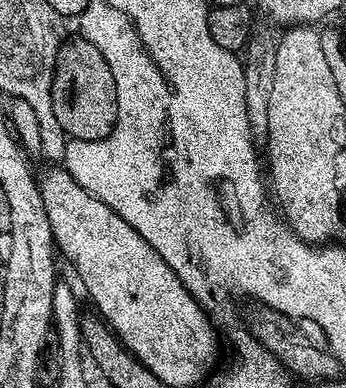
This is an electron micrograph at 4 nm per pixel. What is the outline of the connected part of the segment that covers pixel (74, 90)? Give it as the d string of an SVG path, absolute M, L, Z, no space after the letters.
M83 37L65 38L56 55L56 68L52 78L52 104L54 117L69 140L81 139L87 143L100 143L116 130L120 104L116 102L114 73L106 65L106 57Z

